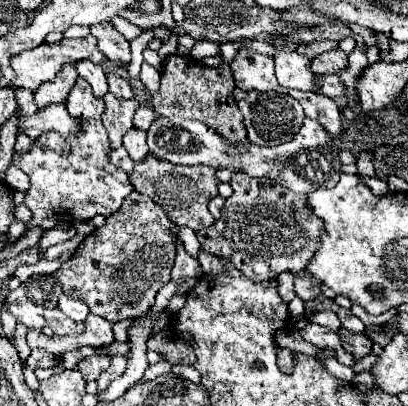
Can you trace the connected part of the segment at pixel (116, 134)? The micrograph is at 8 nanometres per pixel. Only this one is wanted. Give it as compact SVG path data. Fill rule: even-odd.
M112 93L104 97L104 103L106 103L106 109L102 113L102 121L108 131L112 149L118 149L122 145L124 133L132 127L132 117L140 107L140 103L138 99L120 99Z

